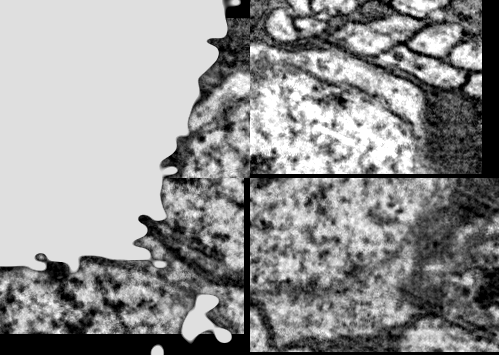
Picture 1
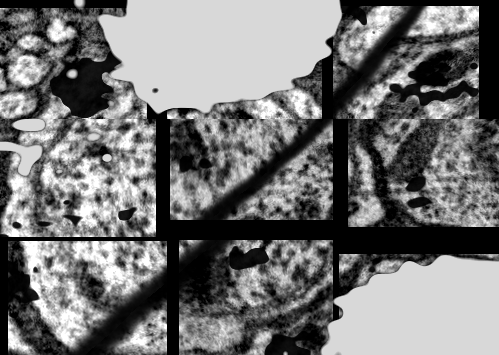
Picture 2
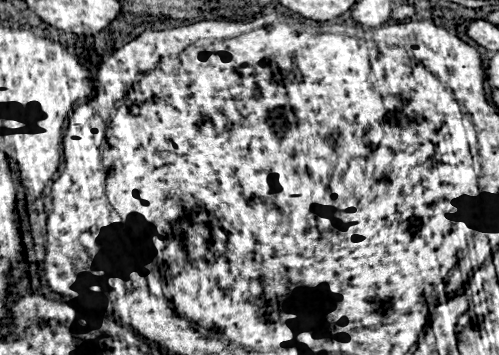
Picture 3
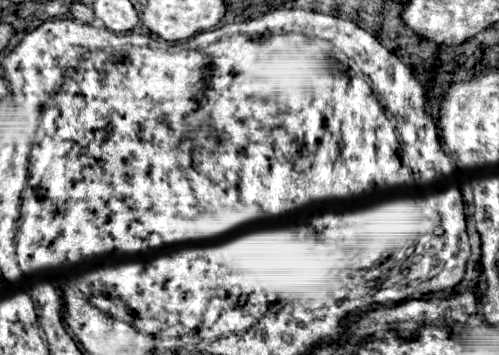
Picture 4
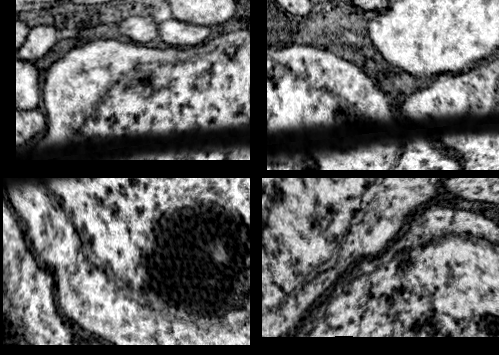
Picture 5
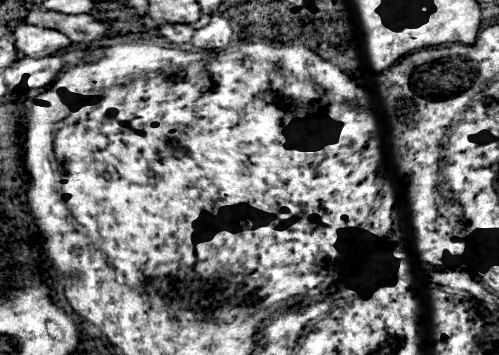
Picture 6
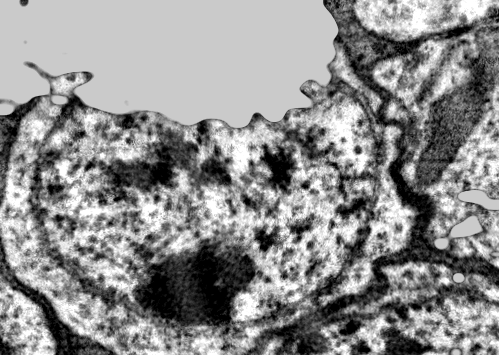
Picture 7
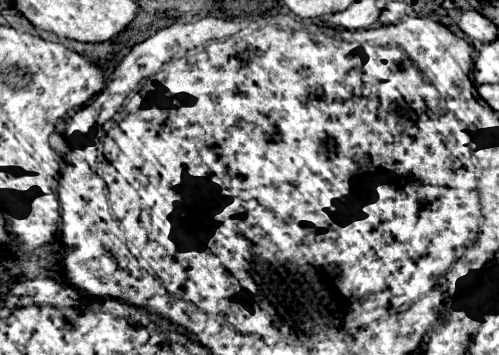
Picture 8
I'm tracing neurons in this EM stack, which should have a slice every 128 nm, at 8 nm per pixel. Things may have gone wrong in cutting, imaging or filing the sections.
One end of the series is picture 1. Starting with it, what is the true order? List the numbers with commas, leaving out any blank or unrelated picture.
1, 6, 2, 7, 5, 8, 3, 4

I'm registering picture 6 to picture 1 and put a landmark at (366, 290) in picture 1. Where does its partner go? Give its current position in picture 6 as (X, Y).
(143, 299)

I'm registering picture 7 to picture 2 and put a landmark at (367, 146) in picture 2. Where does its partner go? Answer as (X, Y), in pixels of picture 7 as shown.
(381, 165)

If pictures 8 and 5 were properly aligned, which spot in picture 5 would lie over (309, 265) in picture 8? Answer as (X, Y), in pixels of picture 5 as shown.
(190, 222)

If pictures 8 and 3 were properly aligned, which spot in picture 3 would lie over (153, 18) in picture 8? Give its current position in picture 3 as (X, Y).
(145, 22)

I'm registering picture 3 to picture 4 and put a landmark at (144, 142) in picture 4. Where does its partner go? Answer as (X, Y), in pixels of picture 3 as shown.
(355, 121)

